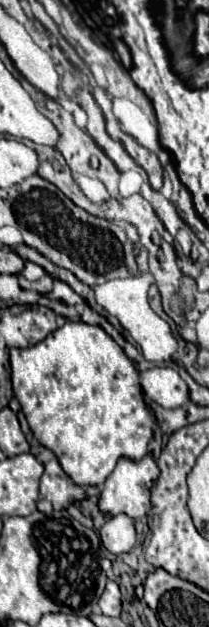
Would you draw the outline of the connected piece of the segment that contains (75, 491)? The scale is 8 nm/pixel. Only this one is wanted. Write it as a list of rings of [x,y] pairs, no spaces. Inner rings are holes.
[[[53,459],[45,463],[45,473],[41,477],[41,497],[51,501],[53,509],[61,511],[61,509],[67,509],[69,505],[85,501],[87,493],[83,487],[75,485],[61,469],[59,461]]]

